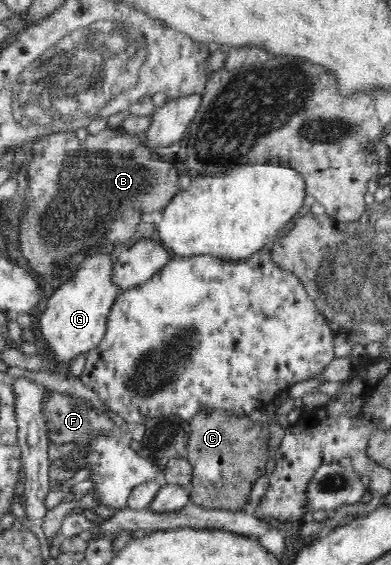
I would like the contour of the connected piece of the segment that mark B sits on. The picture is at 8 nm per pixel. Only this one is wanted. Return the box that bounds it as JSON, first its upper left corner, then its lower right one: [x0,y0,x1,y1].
[18,130,180,282]

